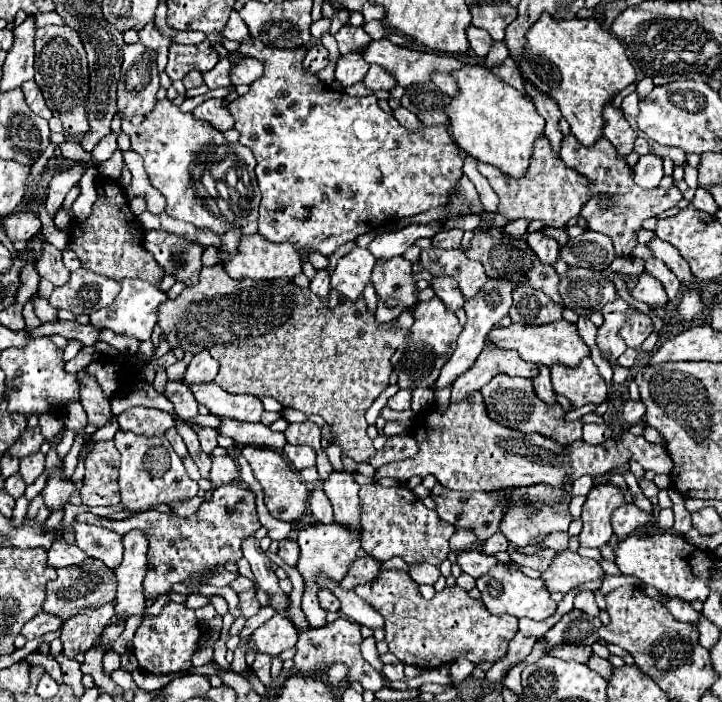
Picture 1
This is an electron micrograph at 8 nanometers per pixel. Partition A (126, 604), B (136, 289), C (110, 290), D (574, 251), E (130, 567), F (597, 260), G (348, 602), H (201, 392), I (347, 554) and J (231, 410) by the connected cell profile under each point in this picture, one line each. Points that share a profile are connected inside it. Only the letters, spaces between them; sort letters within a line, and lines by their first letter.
A E
B
C
D F
G
H J
I

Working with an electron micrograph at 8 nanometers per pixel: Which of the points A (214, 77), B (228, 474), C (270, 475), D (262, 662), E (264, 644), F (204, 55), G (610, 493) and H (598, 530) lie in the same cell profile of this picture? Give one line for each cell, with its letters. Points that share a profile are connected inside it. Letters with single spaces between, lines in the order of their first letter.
A
B
C
D
E
F
G H

